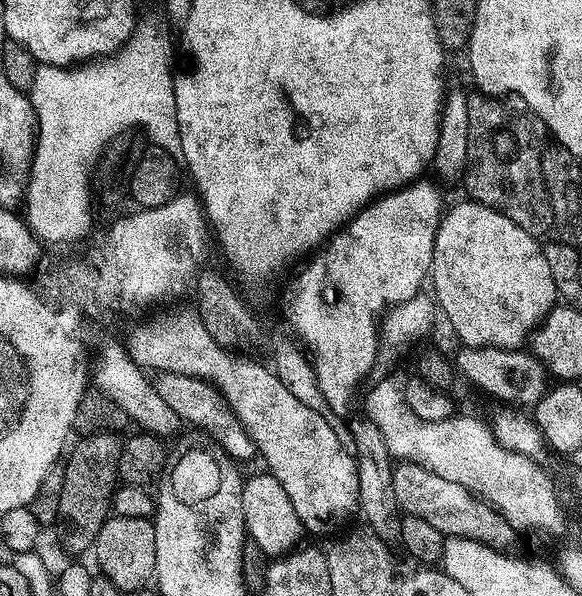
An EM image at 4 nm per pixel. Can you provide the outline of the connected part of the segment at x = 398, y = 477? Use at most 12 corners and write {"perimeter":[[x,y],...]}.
{"perimeter":[[417,463],[393,467],[397,509],[446,538],[498,544],[506,522]]}

